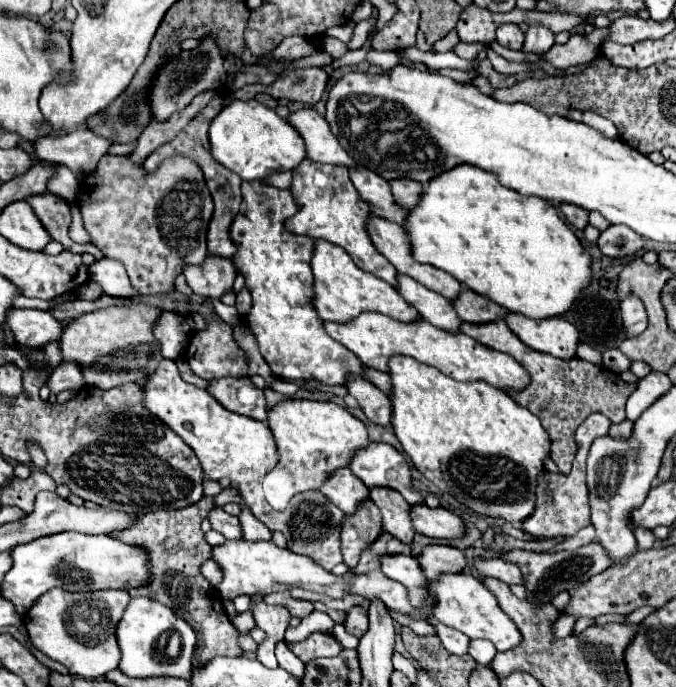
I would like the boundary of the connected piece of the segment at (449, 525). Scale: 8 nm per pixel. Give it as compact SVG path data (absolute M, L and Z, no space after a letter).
M426 504L410 506L414 530L432 538L456 538L464 532L464 522L444 506L430 508Z

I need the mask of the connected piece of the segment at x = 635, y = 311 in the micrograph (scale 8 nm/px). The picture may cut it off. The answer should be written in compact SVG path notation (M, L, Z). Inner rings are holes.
M628 296L620 302L620 312L622 312L622 326L628 338L638 336L646 330L648 318L642 302L636 296Z

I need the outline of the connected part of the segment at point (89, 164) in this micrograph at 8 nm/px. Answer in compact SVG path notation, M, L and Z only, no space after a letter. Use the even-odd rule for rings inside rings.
M80 126L64 136L42 136L32 142L32 148L36 158L60 162L68 166L78 180L82 180L86 172L94 170L94 164L98 164L110 144L110 140L96 136L86 126Z

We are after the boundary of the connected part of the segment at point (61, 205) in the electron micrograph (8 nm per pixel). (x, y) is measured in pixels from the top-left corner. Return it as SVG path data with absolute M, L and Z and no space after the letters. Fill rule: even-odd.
M46 192L46 194L34 194L34 196L28 196L26 202L32 206L32 210L38 214L40 222L48 230L56 230L58 232L56 224L52 222L52 216L56 212L64 212L66 216L70 216L68 202L62 196L58 196L58 194L50 194L50 192Z

